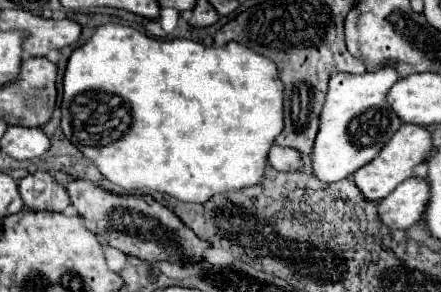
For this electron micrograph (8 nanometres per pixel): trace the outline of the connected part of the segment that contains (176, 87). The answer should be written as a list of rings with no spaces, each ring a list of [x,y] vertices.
[[[104,24],[94,32],[94,36],[84,46],[76,48],[68,58],[64,74],[64,98],[62,98],[62,132],[86,158],[96,162],[104,178],[126,190],[148,188],[166,192],[182,202],[202,204],[210,200],[214,194],[256,186],[264,176],[264,168],[268,164],[268,152],[282,130],[284,130],[284,84],[278,76],[278,68],[272,60],[266,60],[266,56],[254,52],[244,44],[230,42],[218,48],[218,46],[204,46],[200,42],[186,38],[170,38],[170,40],[152,38],[130,26]]]

